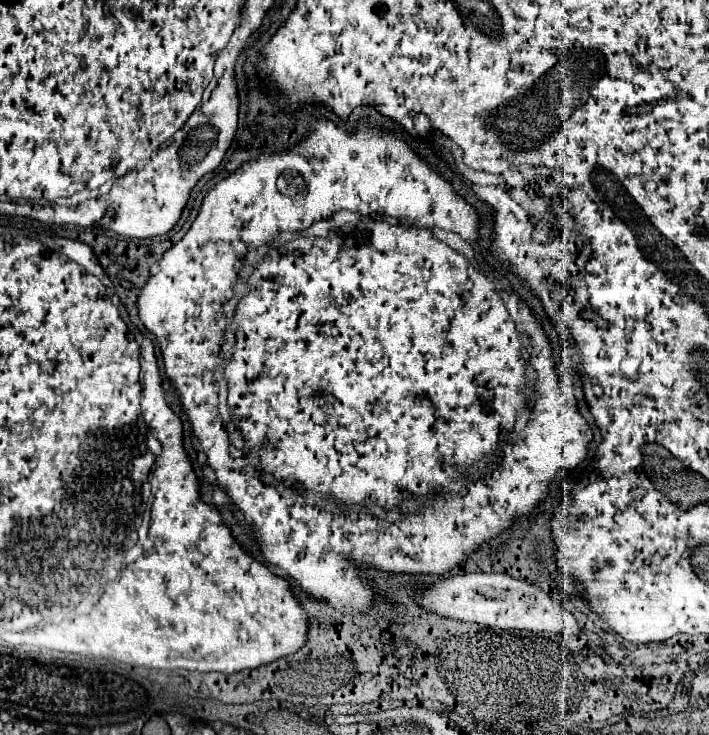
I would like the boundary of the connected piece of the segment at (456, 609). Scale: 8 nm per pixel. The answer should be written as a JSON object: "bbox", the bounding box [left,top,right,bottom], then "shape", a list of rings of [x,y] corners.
{"bbox":[418,574,580,634],"shape":[[[460,574],[448,580],[440,580],[438,584],[424,590],[424,596],[418,598],[424,608],[438,612],[444,618],[478,622],[484,626],[494,626],[502,630],[530,630],[530,632],[550,632],[550,634],[580,634],[580,622],[570,612],[562,610],[558,602],[554,602],[542,588],[516,580],[508,574]]]}

